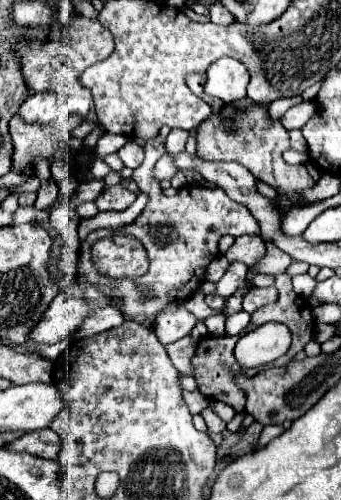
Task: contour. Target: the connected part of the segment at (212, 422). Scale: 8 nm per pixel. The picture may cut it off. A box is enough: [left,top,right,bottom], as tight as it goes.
[200,409,226,433]

